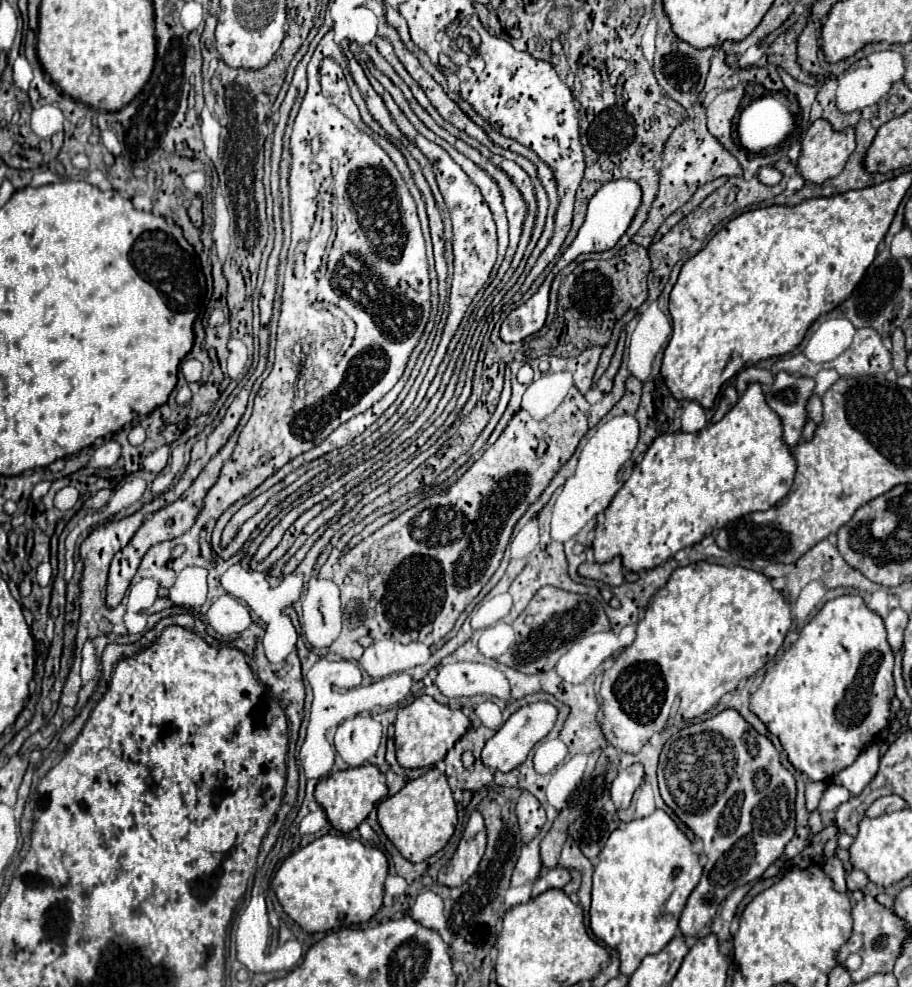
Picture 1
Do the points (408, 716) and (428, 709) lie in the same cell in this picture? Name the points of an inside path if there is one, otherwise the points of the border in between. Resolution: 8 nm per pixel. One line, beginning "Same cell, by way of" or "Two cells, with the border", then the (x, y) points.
Same cell, by way of (418, 711)

